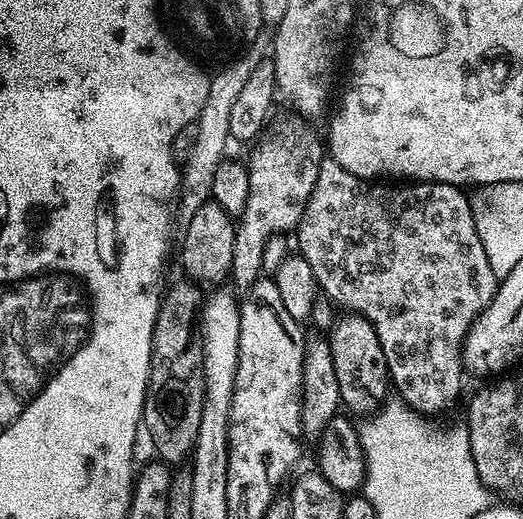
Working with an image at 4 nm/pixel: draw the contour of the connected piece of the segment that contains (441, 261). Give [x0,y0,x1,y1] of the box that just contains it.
[295,157,498,417]

